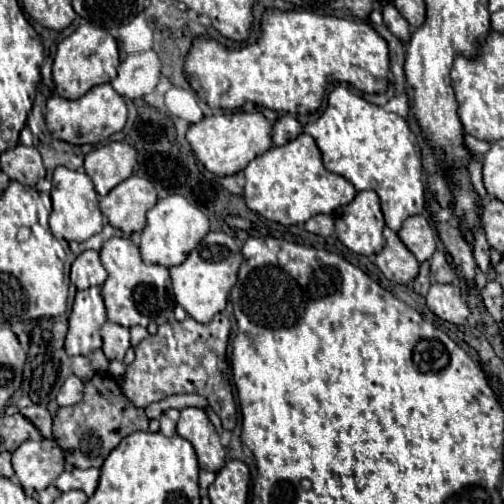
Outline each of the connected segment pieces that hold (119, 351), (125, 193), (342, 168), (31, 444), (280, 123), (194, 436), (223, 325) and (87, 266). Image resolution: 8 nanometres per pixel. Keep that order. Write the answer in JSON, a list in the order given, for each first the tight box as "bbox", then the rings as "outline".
[{"bbox":[101,321,129,361],"outline":[[[107,321],[103,325],[103,329],[101,329],[101,337],[103,337],[103,353],[105,353],[105,357],[123,361],[125,351],[129,349],[129,329]]]},{"bbox":[99,175,157,233],"outline":[[[131,175],[105,197],[99,199],[103,215],[123,233],[135,233],[145,227],[145,213],[157,203],[157,191],[149,179]]]},{"bbox":[305,84,425,231],"outline":[[[337,84],[327,95],[327,107],[321,117],[309,123],[305,131],[315,139],[329,171],[349,179],[357,191],[373,189],[379,195],[389,229],[399,231],[407,217],[425,213],[421,157],[415,149],[415,137],[403,117],[369,103],[347,85]]]},{"bbox":[13,439,63,491],"outline":[[[53,439],[25,441],[13,451],[13,471],[25,491],[41,491],[63,473],[63,449]]]},{"bbox":[273,115,301,145],"outline":[[[285,115],[285,117],[279,117],[277,121],[275,121],[275,127],[273,127],[273,143],[275,145],[285,145],[287,141],[291,141],[291,139],[295,139],[299,133],[301,133],[301,125],[293,119],[293,117],[289,117],[289,115]]]},{"bbox":[177,409,225,473],"outline":[[[183,409],[177,423],[177,435],[193,445],[203,471],[217,473],[225,465],[225,449],[219,443],[219,435],[203,409]]]},{"bbox":[123,313,237,429],"outline":[[[217,313],[217,315],[211,319],[211,323],[207,323],[207,325],[201,325],[201,323],[197,323],[197,321],[191,319],[191,317],[187,317],[187,319],[183,319],[183,321],[169,321],[169,323],[159,325],[157,333],[155,333],[155,335],[147,335],[147,337],[139,343],[139,347],[135,349],[135,361],[133,361],[133,363],[127,367],[127,371],[125,371],[125,383],[123,383],[123,393],[125,393],[125,397],[127,397],[135,407],[145,409],[147,405],[151,405],[151,403],[155,403],[155,401],[161,401],[163,397],[169,397],[169,395],[177,395],[177,393],[197,393],[197,395],[205,397],[207,403],[209,403],[209,407],[219,415],[219,419],[221,419],[221,423],[223,423],[223,429],[233,429],[235,423],[237,423],[235,401],[233,401],[233,397],[231,397],[231,391],[229,391],[229,395],[221,395],[221,391],[223,391],[223,385],[221,385],[221,383],[223,383],[221,363],[225,361],[225,351],[227,351],[227,341],[229,341],[229,331],[231,331],[231,323],[229,323],[229,319],[227,319],[223,313]]]},{"bbox":[71,251,107,289],"outline":[[[83,251],[73,267],[71,267],[71,281],[77,285],[77,289],[87,289],[93,285],[103,285],[107,279],[107,271],[99,261],[97,251]]]}]

